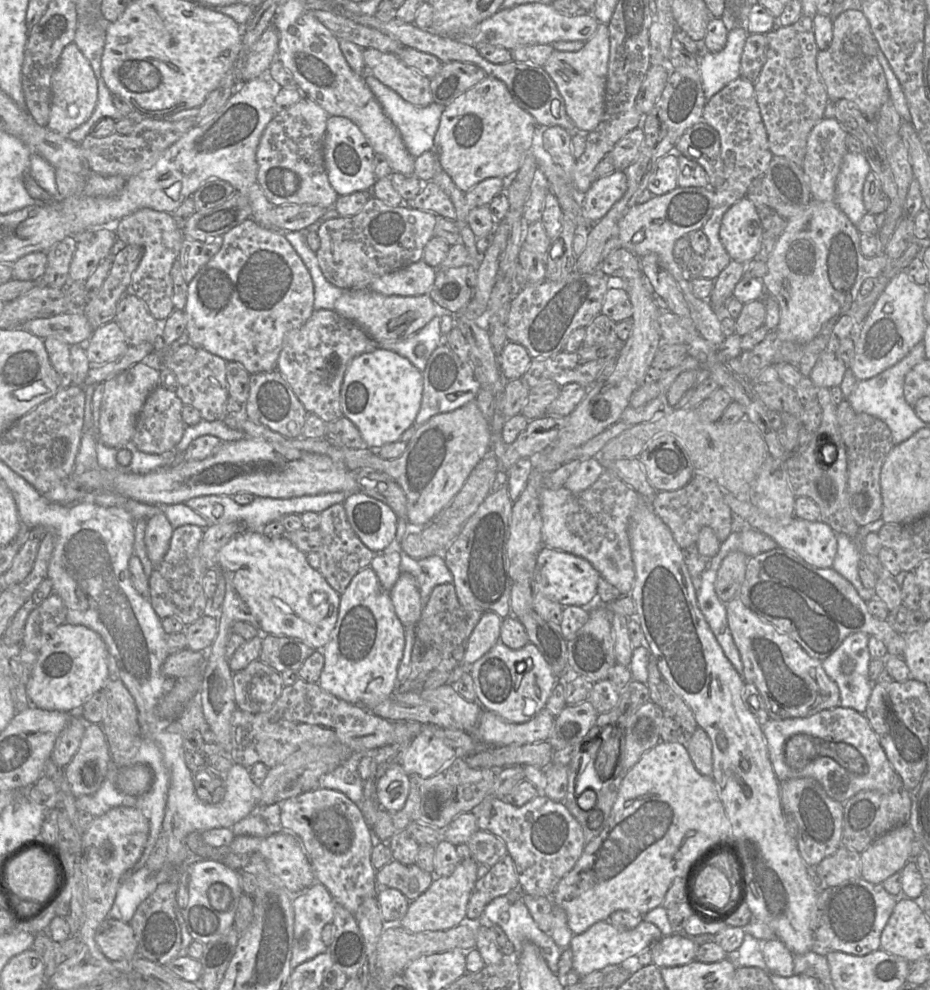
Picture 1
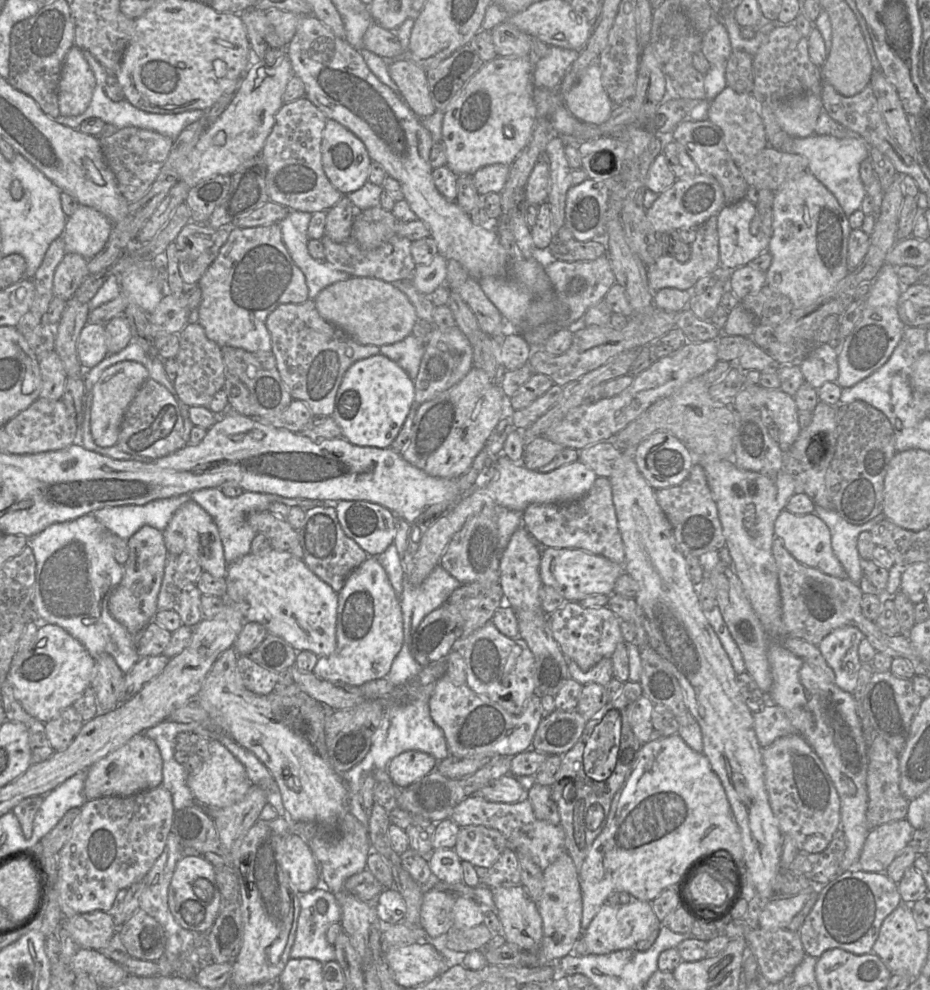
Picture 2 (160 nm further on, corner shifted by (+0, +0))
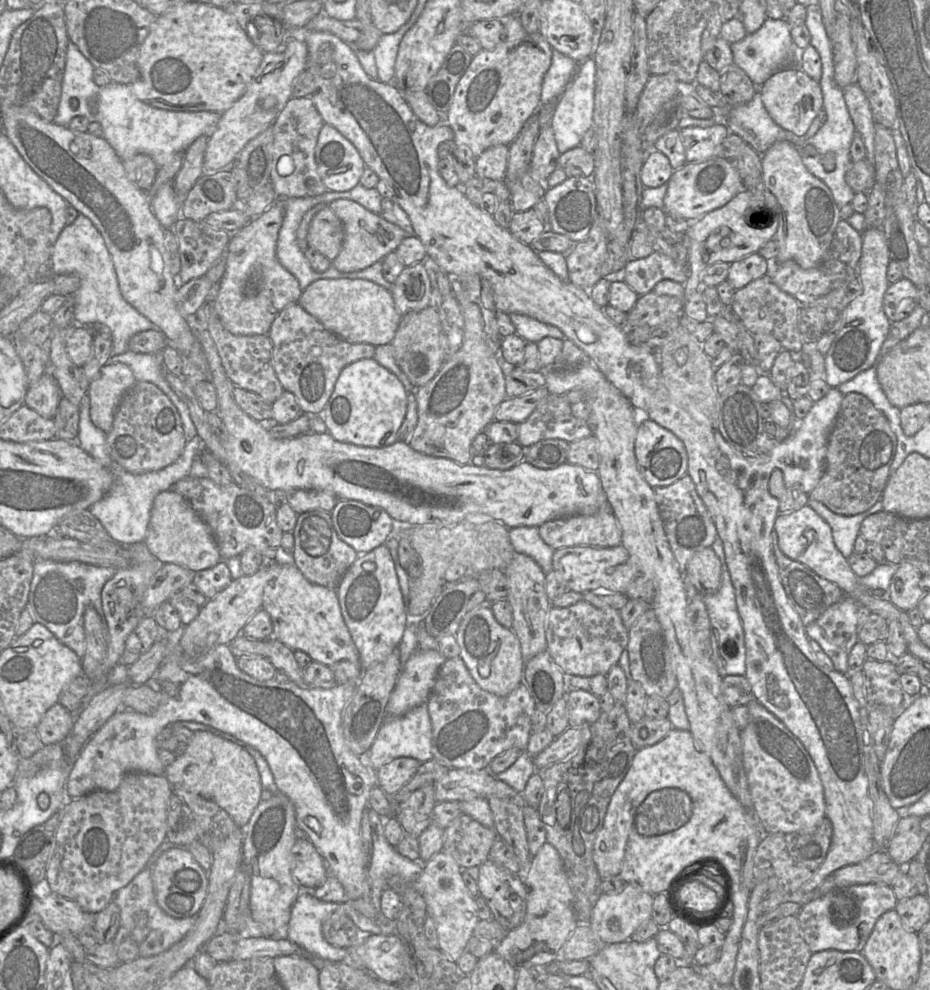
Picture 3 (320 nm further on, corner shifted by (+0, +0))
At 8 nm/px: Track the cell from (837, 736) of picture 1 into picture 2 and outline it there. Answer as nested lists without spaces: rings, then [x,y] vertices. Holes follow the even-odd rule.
[[[767,702],[758,712],[753,713],[754,729],[761,748],[771,745],[776,739],[797,733],[785,710]]]

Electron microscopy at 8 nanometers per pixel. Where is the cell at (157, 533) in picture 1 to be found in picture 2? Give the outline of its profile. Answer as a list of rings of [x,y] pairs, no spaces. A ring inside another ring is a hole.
[[[148,525],[142,526],[127,540],[129,555],[123,565],[123,577],[108,600],[111,615],[132,635],[139,635],[154,619],[158,608],[157,598],[164,576],[168,551],[163,532]]]

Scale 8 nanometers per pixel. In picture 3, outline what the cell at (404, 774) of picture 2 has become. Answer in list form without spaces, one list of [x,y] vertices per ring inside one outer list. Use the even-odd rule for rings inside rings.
[[[411,757],[395,758],[375,770],[377,785],[385,794],[392,796],[413,777],[420,764],[417,759]]]

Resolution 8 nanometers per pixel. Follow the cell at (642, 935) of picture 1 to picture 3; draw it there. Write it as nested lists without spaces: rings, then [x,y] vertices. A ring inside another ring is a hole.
[[[627,883],[618,894],[602,893],[598,898],[590,918],[592,930],[606,944],[631,940],[631,935],[645,921],[651,919],[654,895],[644,891],[637,883]]]

